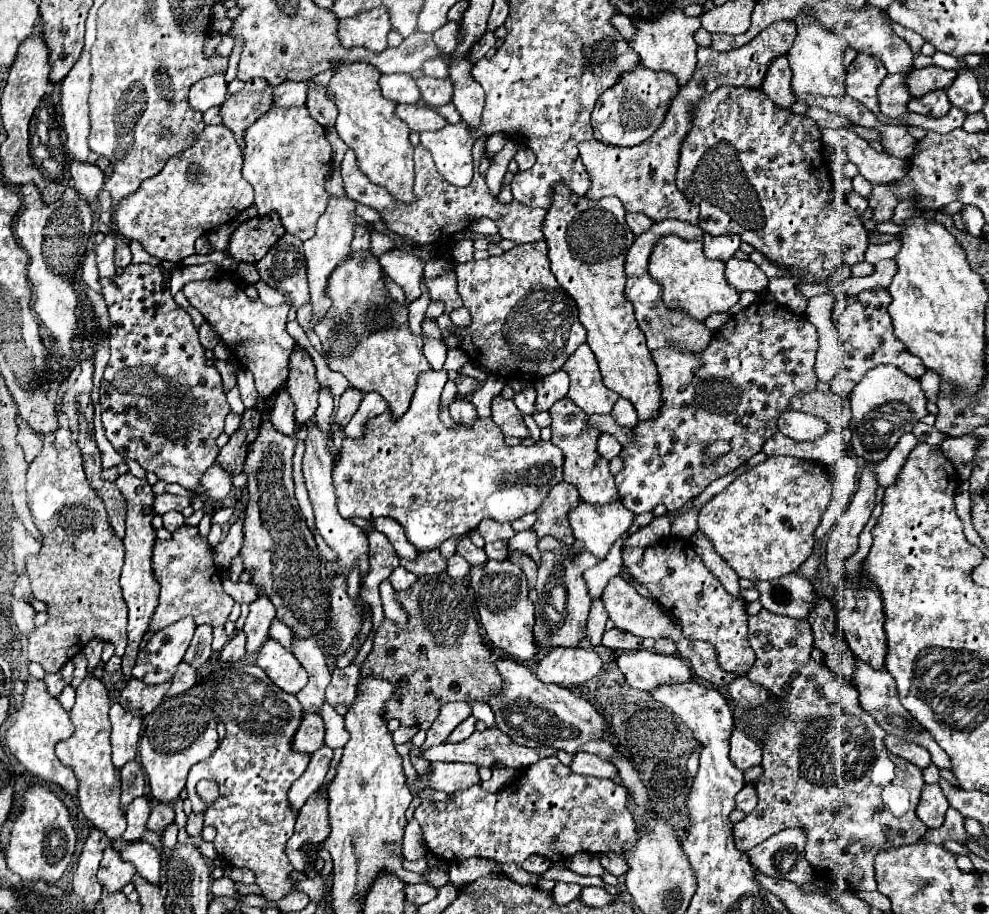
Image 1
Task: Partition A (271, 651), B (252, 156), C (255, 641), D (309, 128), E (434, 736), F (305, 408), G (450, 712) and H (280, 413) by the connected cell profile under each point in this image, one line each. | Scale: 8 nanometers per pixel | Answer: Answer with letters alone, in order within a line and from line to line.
A
B D
C
E G
F
H

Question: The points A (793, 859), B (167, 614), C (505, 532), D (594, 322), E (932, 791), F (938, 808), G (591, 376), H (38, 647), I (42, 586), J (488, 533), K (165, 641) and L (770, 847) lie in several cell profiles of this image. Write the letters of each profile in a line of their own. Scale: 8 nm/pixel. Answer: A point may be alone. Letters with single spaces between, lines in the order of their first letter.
A L
B
C J
D
E F
G
H I
K

